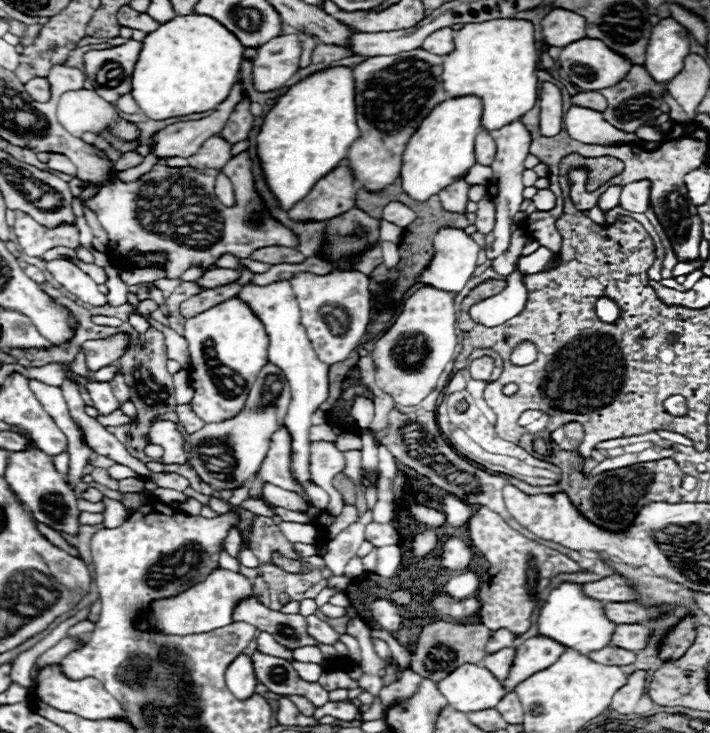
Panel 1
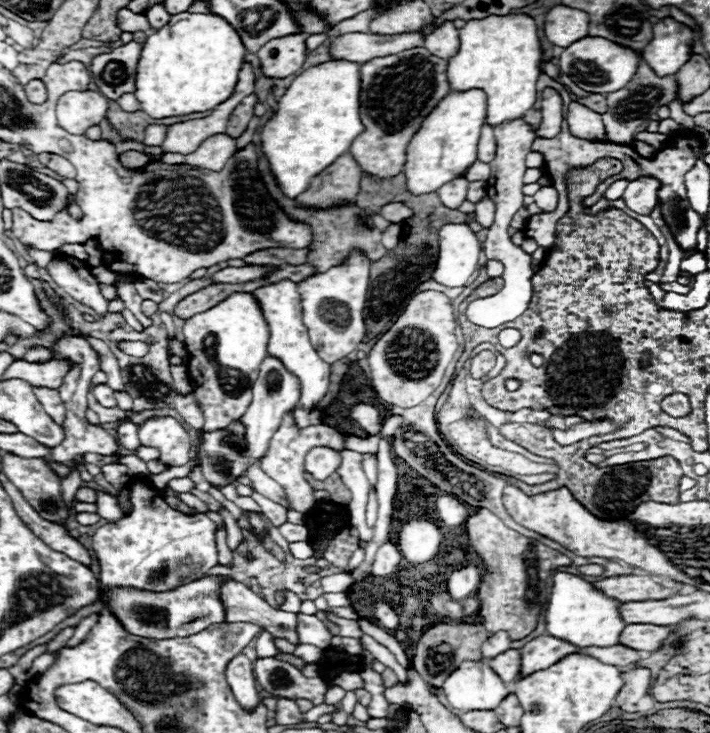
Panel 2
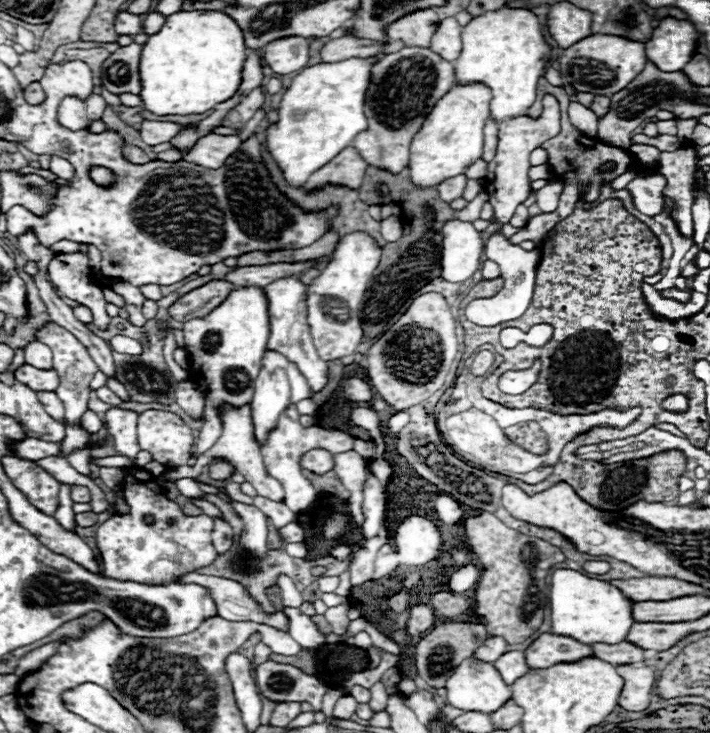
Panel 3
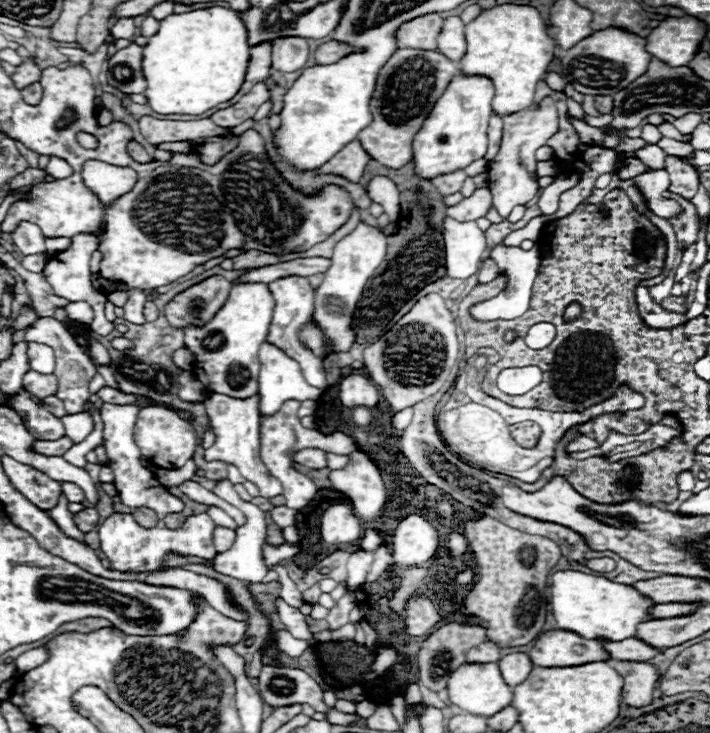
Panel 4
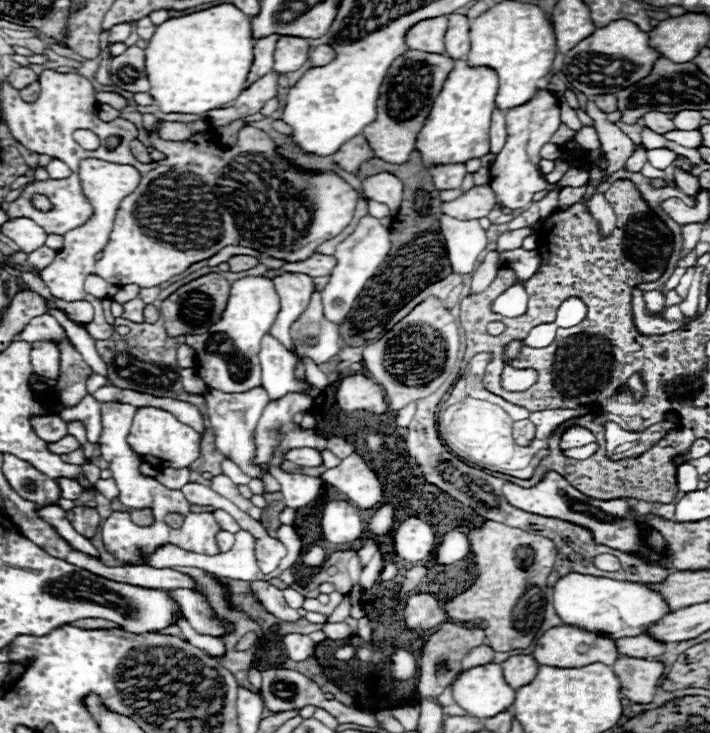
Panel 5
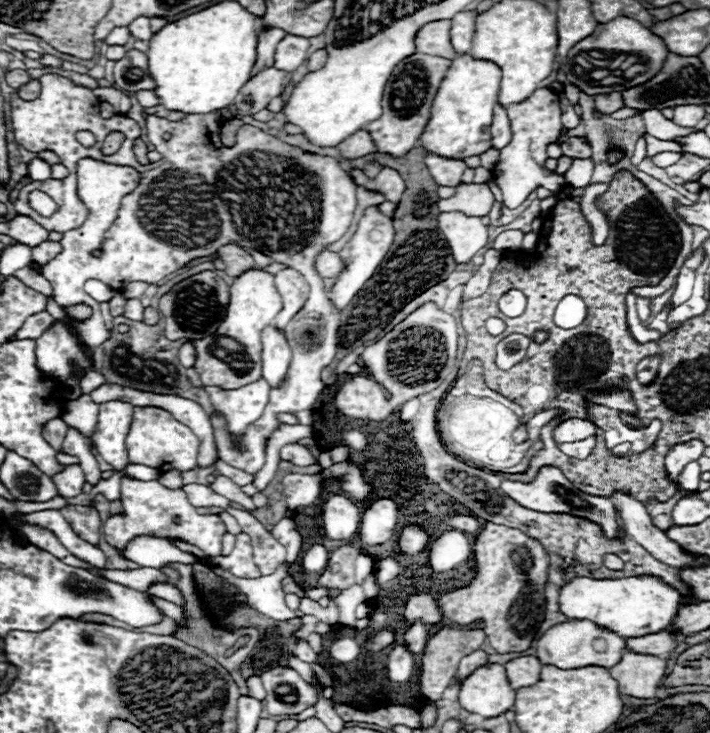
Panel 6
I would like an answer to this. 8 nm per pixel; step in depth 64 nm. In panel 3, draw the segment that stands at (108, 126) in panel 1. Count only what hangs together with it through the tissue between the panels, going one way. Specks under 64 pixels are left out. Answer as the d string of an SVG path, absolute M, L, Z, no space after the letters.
M92 94L86 102L68 98L68 100L62 100L60 104L58 120L64 128L72 128L72 130L88 128L94 120L102 118L104 108L106 108L106 100L98 94Z

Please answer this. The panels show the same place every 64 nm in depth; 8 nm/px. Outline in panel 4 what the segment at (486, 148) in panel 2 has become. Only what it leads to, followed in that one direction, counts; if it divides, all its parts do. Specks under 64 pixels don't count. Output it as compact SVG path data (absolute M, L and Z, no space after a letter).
M494 114L494 116L490 118L490 124L488 124L488 152L486 152L486 156L484 156L486 160L492 160L492 158L498 154L498 150L500 150L502 126L504 126L502 118L500 118L498 114Z

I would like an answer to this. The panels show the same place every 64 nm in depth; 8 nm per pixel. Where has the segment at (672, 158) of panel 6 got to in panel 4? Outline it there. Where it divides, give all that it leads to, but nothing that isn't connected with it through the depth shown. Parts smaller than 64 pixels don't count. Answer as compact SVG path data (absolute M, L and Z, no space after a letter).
M646 146L646 148L638 150L638 152L634 152L634 156L640 158L644 162L644 166L648 166L652 170L664 168L664 162L668 158L668 154L662 148L658 148L658 146Z

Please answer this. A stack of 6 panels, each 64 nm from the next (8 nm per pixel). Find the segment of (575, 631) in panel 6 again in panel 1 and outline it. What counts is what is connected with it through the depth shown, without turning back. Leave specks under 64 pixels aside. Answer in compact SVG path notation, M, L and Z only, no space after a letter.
M546 636L528 638L522 646L516 648L516 660L512 664L512 672L506 680L506 690L514 690L516 684L526 680L528 676L552 666L568 648L556 640Z

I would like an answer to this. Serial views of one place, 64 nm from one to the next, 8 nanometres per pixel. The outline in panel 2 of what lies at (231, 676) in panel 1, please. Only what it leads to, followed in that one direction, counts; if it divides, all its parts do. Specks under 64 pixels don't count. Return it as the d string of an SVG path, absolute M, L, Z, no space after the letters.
M240 654L234 656L228 666L226 666L226 680L230 684L230 690L234 694L234 698L238 700L238 704L246 710L252 710L258 706L260 696L258 696L258 684L254 680L254 672L252 672L252 662Z

